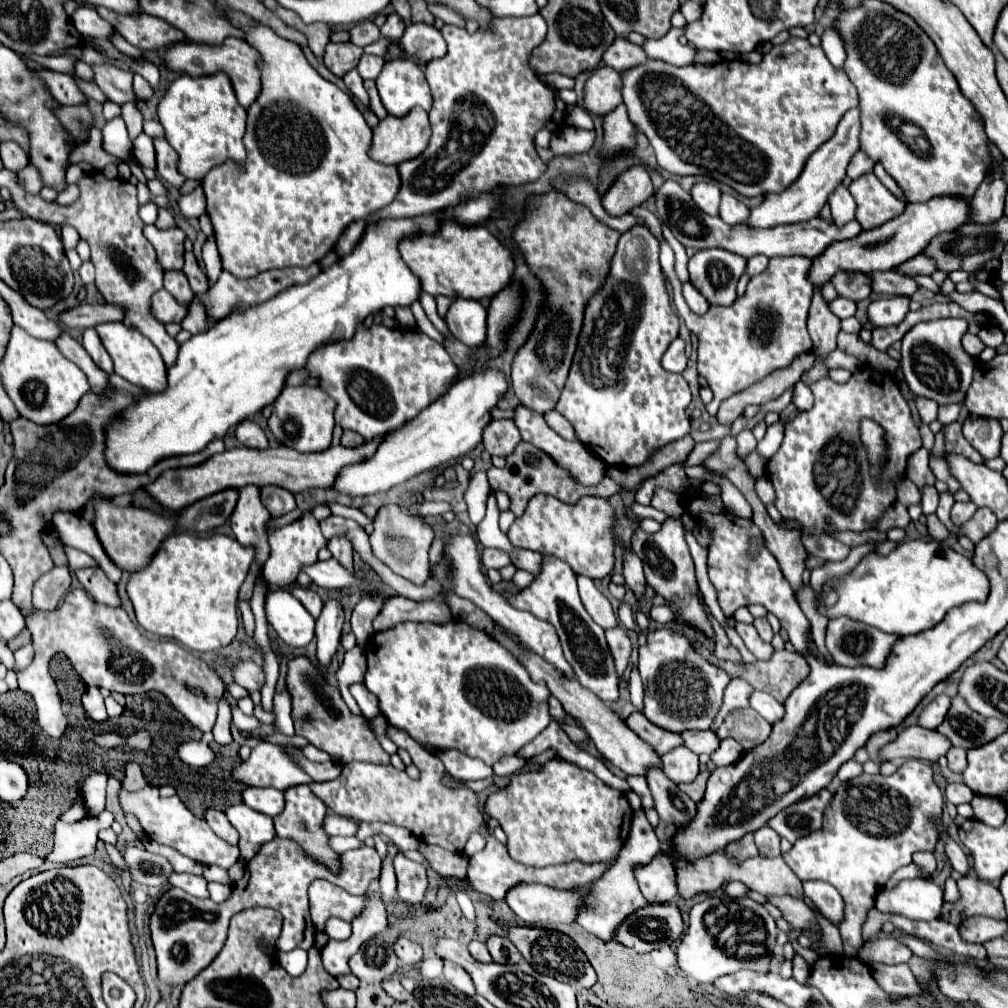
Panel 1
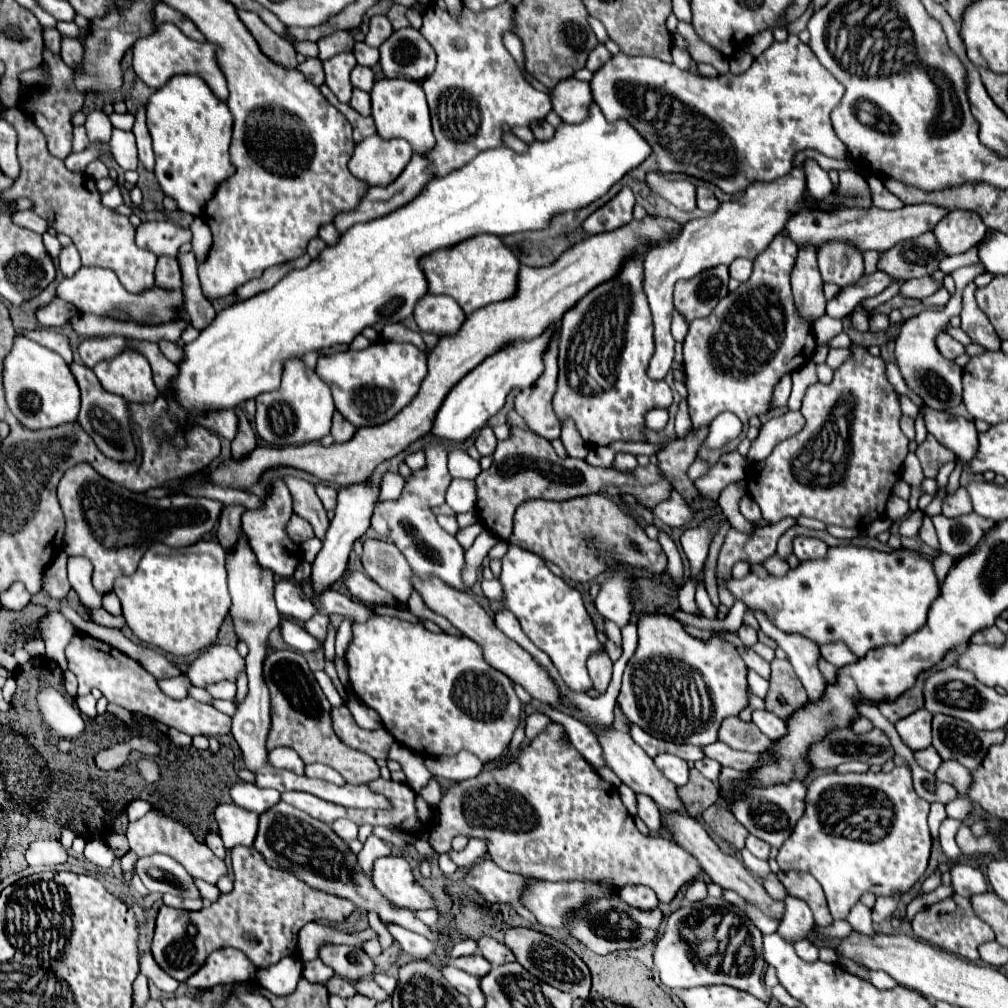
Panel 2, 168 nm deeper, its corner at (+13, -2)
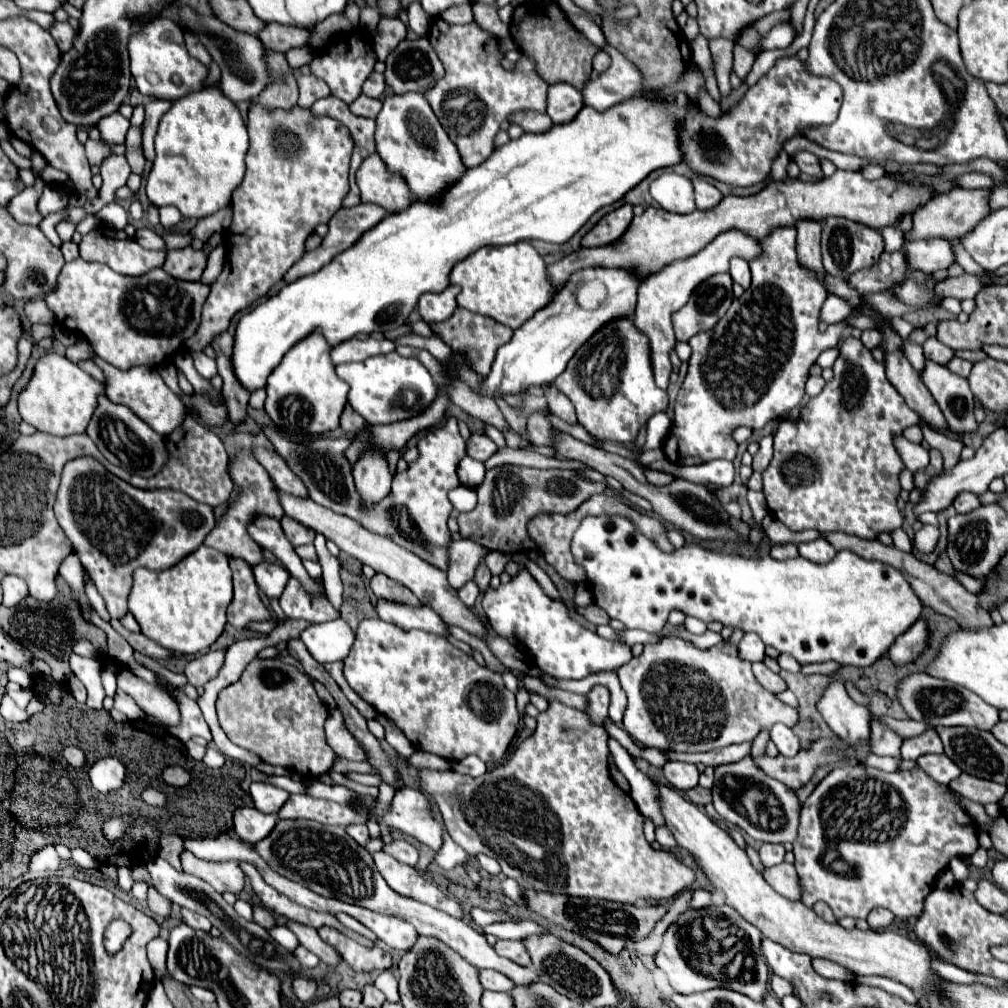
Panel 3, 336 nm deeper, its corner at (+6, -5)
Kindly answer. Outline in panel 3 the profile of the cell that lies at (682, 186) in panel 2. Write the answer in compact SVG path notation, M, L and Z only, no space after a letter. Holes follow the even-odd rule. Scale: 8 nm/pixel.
M663 173L651 183L651 197L671 213L691 213L695 209L691 181L677 173Z

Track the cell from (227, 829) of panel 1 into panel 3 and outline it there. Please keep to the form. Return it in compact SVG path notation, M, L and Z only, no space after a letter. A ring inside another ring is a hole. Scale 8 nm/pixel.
M241 863L241 867L243 867L245 875L251 879L251 887L253 887L255 895L261 899L261 903L263 903L265 909L273 911L275 915L283 915L283 917L287 917L287 919L291 919L291 921L303 923L303 925L307 925L307 927L313 927L313 929L319 929L319 927L323 927L323 925L333 927L333 929L337 929L339 933L343 933L345 937L357 941L359 945L363 945L363 947L373 947L373 943L371 943L369 939L365 939L365 937L361 937L361 935L349 931L347 927L343 927L343 925L335 919L335 915L311 911L311 909L307 909L307 907L303 907L303 905L299 905L299 903L287 899L285 895L281 895L277 889L273 889L271 885L267 885L267 883L263 881L263 877L259 875L259 871L257 871L253 865Z

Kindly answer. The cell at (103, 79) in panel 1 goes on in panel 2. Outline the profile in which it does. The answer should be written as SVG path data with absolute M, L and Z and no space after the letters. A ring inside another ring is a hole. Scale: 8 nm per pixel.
M62 38L62 60L70 66L70 68L82 68L84 62L84 46L80 40L72 40L72 38Z

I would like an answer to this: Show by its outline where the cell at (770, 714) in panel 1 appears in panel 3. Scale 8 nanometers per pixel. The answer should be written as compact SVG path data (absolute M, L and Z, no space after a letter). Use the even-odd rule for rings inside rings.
M775 725L771 727L771 741L777 745L779 753L785 757L795 757L801 751L799 739L795 737L793 729L785 727L785 725Z

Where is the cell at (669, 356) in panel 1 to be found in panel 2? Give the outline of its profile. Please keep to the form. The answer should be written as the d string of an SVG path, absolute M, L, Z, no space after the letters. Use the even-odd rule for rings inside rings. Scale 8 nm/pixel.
M804 166L792 168L786 176L776 178L768 184L752 184L746 188L742 198L724 202L718 212L690 220L680 236L662 248L652 248L646 252L644 260L644 292L648 296L648 304L654 318L654 342L656 352L648 364L648 376L654 380L662 380L672 368L674 358L674 338L670 334L672 320L672 292L678 280L688 280L696 276L696 272L712 268L716 264L732 264L732 260L744 256L754 260L772 238L784 228L784 224L798 212L800 204L806 198L806 172Z

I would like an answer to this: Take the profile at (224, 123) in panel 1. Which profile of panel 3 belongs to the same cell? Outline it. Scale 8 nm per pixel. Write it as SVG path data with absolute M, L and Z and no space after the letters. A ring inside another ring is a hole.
M217 87L173 101L155 135L155 161L147 177L149 201L157 207L173 205L185 217L217 213L229 205L231 193L243 181L247 149L249 137L239 109Z

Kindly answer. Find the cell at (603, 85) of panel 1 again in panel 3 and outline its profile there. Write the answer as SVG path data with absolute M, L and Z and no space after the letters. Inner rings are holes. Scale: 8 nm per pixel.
M565 83L549 85L547 115L551 117L553 123L561 125L561 123L575 119L575 115L581 111L581 107L583 107L583 99L575 87L565 85Z

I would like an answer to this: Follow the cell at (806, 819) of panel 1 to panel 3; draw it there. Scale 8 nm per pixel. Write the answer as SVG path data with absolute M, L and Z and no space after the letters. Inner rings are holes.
M751 757L715 767L715 785L711 789L711 795L717 813L757 841L787 843L797 835L801 807L795 793L781 781L765 775Z

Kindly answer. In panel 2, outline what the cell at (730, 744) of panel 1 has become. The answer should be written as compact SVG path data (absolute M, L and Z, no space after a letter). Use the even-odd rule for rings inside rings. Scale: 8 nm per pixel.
M702 758L702 760L698 760L698 762L696 762L696 768L700 770L702 776L706 776L706 778L712 780L712 782L718 780L720 770L722 770L722 766L716 764L716 760L712 760L712 758Z

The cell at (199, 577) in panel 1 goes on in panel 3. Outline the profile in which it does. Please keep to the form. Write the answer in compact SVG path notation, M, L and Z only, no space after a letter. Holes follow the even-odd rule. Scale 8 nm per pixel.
M201 545L189 553L175 567L165 571L139 569L133 575L133 589L129 595L129 611L141 625L141 633L165 649L183 655L195 655L213 645L227 623L227 605L233 597L229 559Z

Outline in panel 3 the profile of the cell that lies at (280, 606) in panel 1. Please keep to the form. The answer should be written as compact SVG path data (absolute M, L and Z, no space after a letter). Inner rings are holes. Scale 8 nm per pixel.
M327 621L319 625L309 625L301 633L301 641L307 645L309 653L319 661L341 661L355 641L355 631L343 621Z

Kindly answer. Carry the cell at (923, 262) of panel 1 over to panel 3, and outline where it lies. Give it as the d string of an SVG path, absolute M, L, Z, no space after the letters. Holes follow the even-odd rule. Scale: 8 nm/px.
M829 295L825 299L821 311L819 311L819 321L831 325L831 323L839 323L841 319L845 319L851 313L853 313L853 307L845 299L839 299L835 295Z

